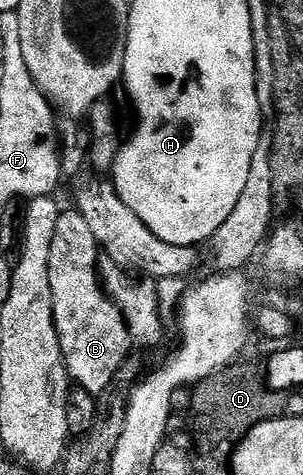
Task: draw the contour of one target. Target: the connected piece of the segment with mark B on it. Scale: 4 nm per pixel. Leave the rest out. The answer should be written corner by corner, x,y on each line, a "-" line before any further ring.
77,211
59,212
56,219
56,235
52,235
52,252
48,258
48,283
52,283
52,311
56,323
56,335
60,335
60,351
75,386
89,393
101,395
115,384
118,372
131,356
132,342
124,315
106,295
100,280
98,259
100,250
96,235
88,228
84,215

